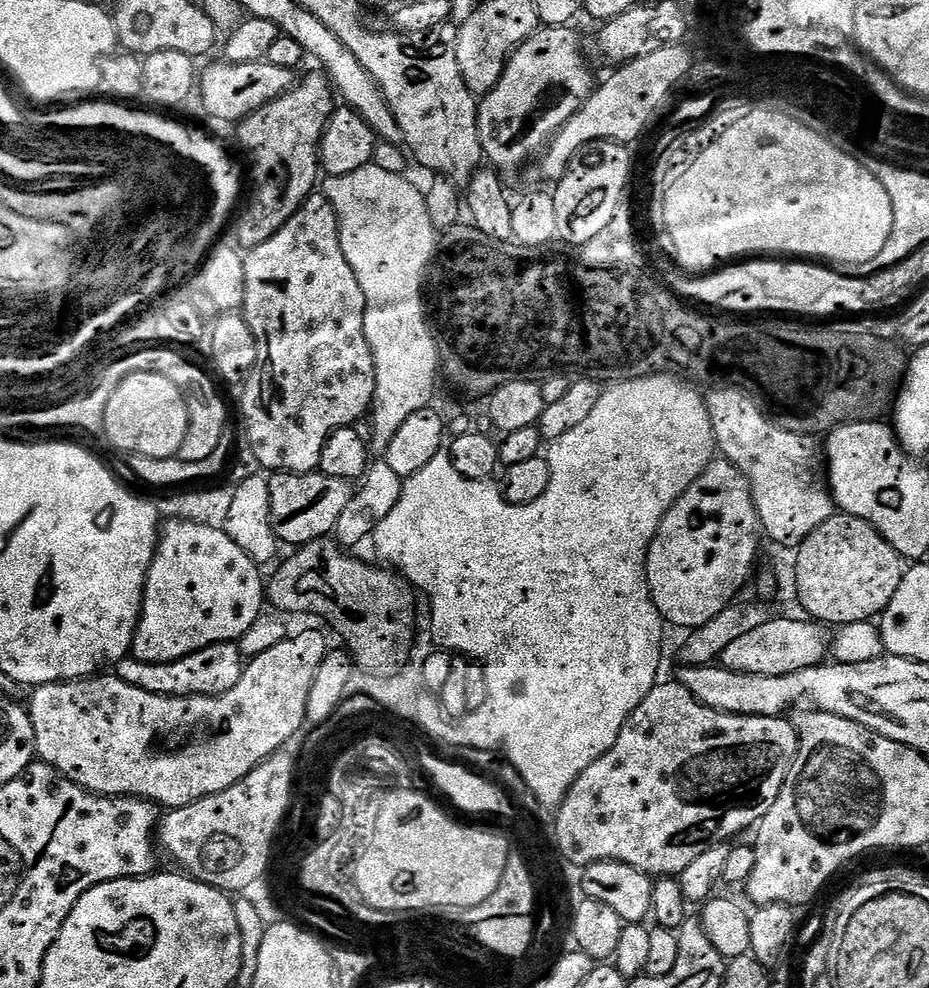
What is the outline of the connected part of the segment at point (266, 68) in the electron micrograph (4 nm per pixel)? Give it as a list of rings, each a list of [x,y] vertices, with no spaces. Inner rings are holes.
[[[267,59],[245,64],[219,63],[210,65],[205,72],[203,69],[198,76],[198,100],[200,96],[205,110],[216,120],[244,120],[262,106],[277,100],[283,92],[290,91],[294,83],[293,69],[274,66]]]

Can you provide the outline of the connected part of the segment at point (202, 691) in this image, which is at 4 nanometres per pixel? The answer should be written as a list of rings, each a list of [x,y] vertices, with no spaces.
[[[239,643],[215,644],[206,646],[206,650],[198,650],[186,658],[178,658],[174,662],[142,662],[135,658],[119,660],[114,666],[115,675],[130,686],[138,686],[138,690],[146,690],[159,696],[221,696],[242,678],[246,667],[246,657],[240,652]]]

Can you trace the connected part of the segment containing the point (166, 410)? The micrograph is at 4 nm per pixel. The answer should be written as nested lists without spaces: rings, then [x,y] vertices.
[[[151,370],[135,372],[108,392],[102,432],[118,451],[128,456],[179,456],[188,433],[188,404],[170,378]]]

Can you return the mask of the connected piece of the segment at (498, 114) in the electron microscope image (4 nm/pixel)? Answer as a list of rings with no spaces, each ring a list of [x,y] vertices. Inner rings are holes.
[[[572,26],[537,28],[536,33],[528,40],[523,40],[512,53],[507,66],[504,67],[502,78],[498,78],[498,86],[494,86],[494,90],[490,90],[479,101],[476,117],[480,145],[484,151],[485,161],[493,169],[504,174],[516,172],[531,156],[539,157],[552,137],[562,126],[566,126],[566,122],[570,122],[570,118],[574,118],[574,114],[593,93],[593,69],[590,67],[585,45],[580,45],[580,36],[574,29]]]

